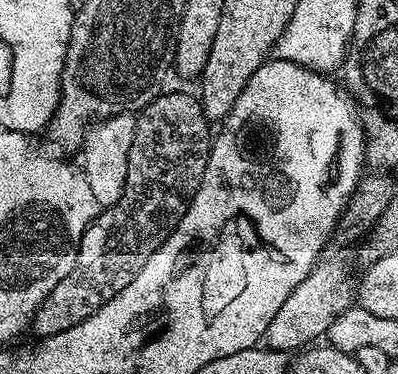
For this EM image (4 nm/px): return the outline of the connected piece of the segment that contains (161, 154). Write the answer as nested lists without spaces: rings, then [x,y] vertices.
[[[161,91],[160,95],[155,96],[146,107],[141,108],[136,116],[136,133],[130,142],[130,150],[128,151],[128,173],[126,174],[126,186],[124,187],[122,198],[118,198],[118,202],[114,202],[110,207],[103,209],[95,221],[88,225],[87,230],[84,232],[83,241],[76,253],[76,265],[70,270],[70,274],[66,274],[66,278],[62,278],[62,282],[58,282],[58,286],[54,286],[54,290],[50,290],[50,294],[44,299],[42,306],[38,306],[30,325],[31,331],[33,333],[37,332],[35,334],[37,337],[43,338],[54,334],[62,334],[62,330],[70,330],[70,326],[78,326],[78,322],[90,318],[90,314],[94,314],[102,306],[106,306],[106,302],[110,302],[110,298],[114,298],[114,294],[118,294],[118,290],[126,290],[126,286],[130,286],[130,282],[134,282],[134,278],[138,278],[138,270],[142,270],[142,266],[146,266],[146,262],[150,262],[150,258],[159,250],[162,242],[166,242],[166,238],[175,230],[178,222],[182,222],[182,218],[186,214],[186,210],[206,174],[206,166],[212,153],[214,128],[204,112],[204,105],[200,103],[193,93],[191,96],[188,92],[168,91]]]

